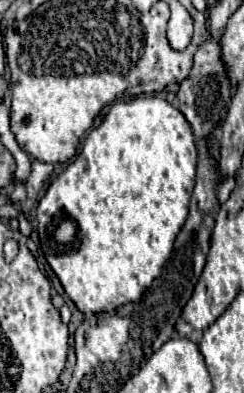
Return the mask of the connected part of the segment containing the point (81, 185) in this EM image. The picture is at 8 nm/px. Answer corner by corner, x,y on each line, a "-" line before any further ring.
159,95
115,103
103,123
87,135
81,155
49,185
37,205
37,233
43,255
59,277
67,297
81,313
105,313
139,301
153,279
161,275
163,265
171,257
175,237
187,219
195,167
197,149
191,127

